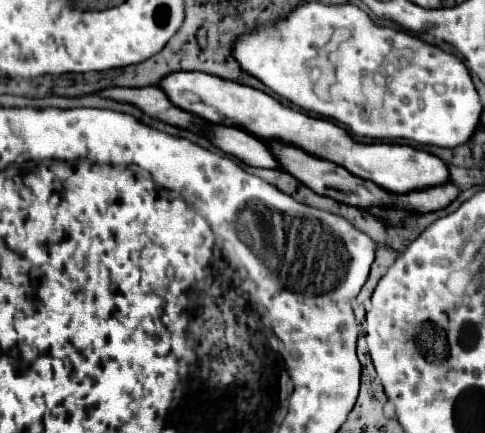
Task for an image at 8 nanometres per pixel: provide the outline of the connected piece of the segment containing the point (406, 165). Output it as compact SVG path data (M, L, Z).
M173 73L167 75L159 83L159 87L167 93L173 105L191 111L195 115L201 115L213 125L239 127L267 141L281 139L287 145L295 145L309 155L337 163L347 171L351 171L353 175L373 181L379 187L393 193L409 193L415 189L445 183L449 179L447 165L433 153L399 143L359 143L341 125L285 107L275 97L235 81L227 81L209 73Z

